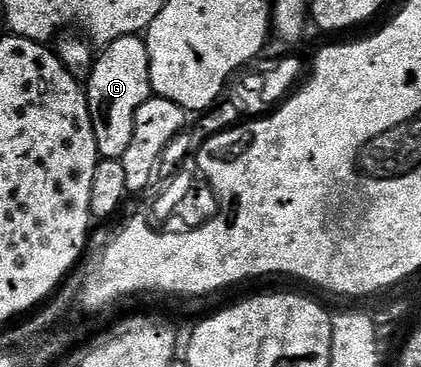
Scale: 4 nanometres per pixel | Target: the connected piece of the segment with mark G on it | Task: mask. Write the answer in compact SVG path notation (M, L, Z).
M131 34L108 43L99 53L91 63L92 75L86 81L88 111L101 159L119 160L126 148L130 148L130 136L134 136L134 116L138 108L142 108L144 101L153 97L148 44L143 37Z

